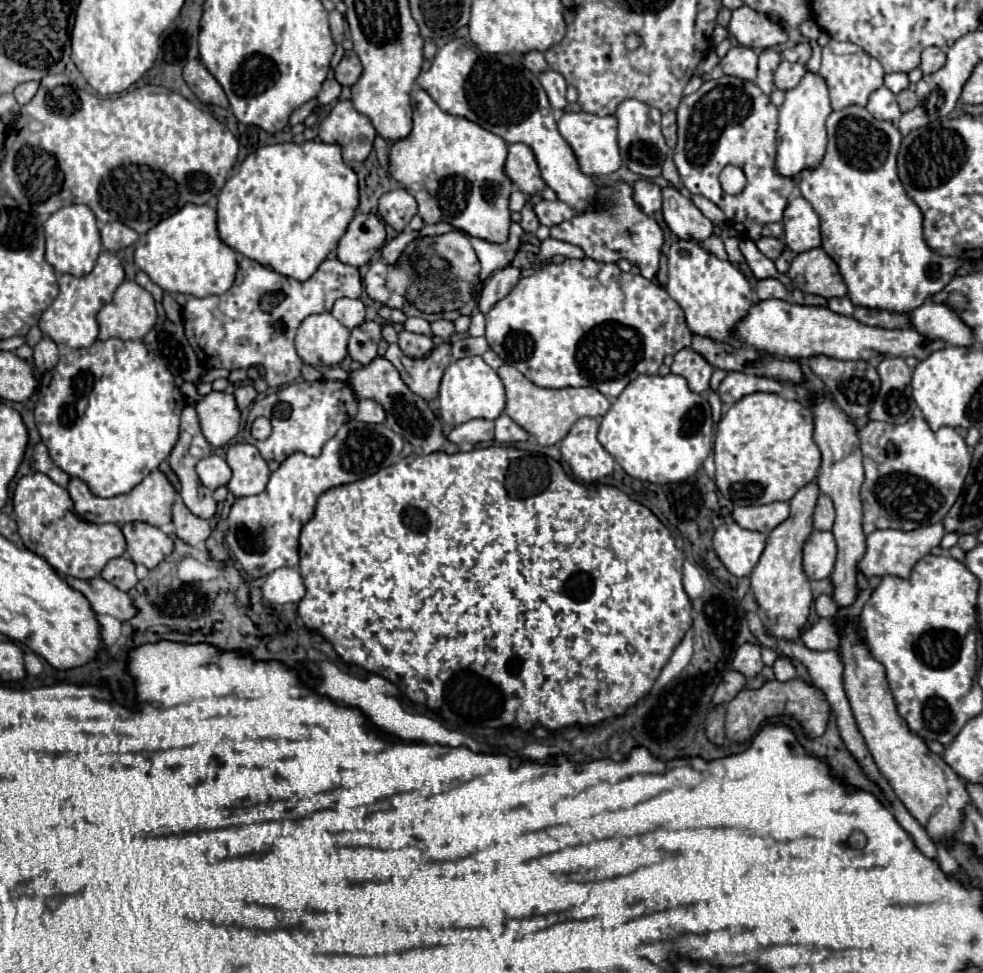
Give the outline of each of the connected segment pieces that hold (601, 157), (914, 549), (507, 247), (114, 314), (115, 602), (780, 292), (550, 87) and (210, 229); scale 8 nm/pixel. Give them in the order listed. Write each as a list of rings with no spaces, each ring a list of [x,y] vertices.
[[[584,111],[564,112],[557,125],[562,137],[575,151],[575,157],[583,173],[607,175],[621,167],[621,155],[619,155],[619,145],[617,145],[617,119],[613,115],[599,117],[599,115]]]
[[[939,521],[935,525],[925,525],[925,527],[919,527],[919,529],[913,529],[913,531],[897,531],[897,529],[873,531],[871,535],[867,535],[867,551],[865,551],[865,557],[859,563],[859,571],[867,577],[895,575],[895,577],[907,579],[913,565],[921,557],[931,553],[931,549],[941,543],[943,535],[945,535],[943,521]]]
[[[511,223],[507,243],[499,245],[499,243],[489,243],[485,239],[471,237],[473,249],[475,249],[475,253],[477,253],[479,261],[481,261],[481,279],[487,279],[497,269],[503,269],[503,267],[511,265],[513,255],[517,253],[517,247],[521,243],[521,235],[523,235],[523,229],[517,223]]]
[[[123,281],[113,299],[99,311],[99,339],[143,339],[157,321],[151,293],[135,281]]]
[[[63,577],[63,579],[69,583],[69,587],[87,597],[95,613],[107,613],[119,621],[125,621],[133,617],[133,611],[137,611],[125,591],[117,591],[117,587],[113,587],[101,577],[93,577],[87,581],[75,577]]]
[[[775,277],[759,279],[755,287],[757,287],[759,299],[789,299],[787,287],[779,279],[775,279]]]
[[[549,69],[545,73],[539,73],[539,81],[541,81],[543,89],[547,91],[551,107],[553,109],[563,109],[567,105],[567,99],[565,99],[565,89],[567,89],[565,79],[557,71]]]
[[[187,203],[181,211],[157,223],[139,237],[135,247],[135,263],[167,293],[183,293],[193,297],[223,295],[233,285],[237,273],[235,251],[217,235],[217,213],[207,205]]]

